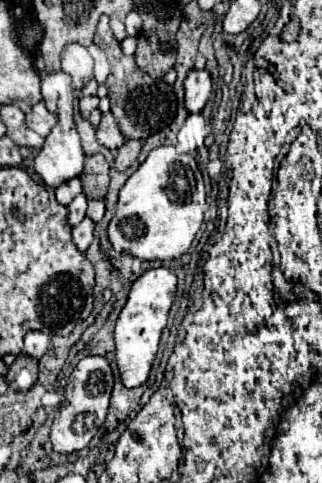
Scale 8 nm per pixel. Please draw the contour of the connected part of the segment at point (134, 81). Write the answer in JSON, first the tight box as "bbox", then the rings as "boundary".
{"bbox":[94,17,176,141],"boundary":[[[100,17],[96,33],[94,33],[94,45],[98,45],[110,61],[110,75],[106,79],[106,89],[108,89],[108,99],[110,99],[110,111],[122,131],[124,137],[128,139],[140,139],[144,141],[146,137],[162,131],[166,125],[170,125],[170,121],[174,119],[174,111],[168,109],[176,109],[176,97],[172,91],[172,85],[160,81],[160,79],[152,79],[150,75],[142,73],[136,67],[134,55],[126,57],[120,51],[118,41],[114,39],[110,25],[108,25],[108,17]]]}

